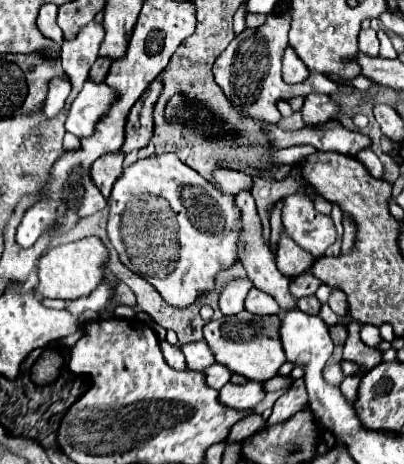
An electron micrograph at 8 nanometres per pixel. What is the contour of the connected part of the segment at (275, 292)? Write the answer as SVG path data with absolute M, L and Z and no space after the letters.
M248 189L240 191L240 195L236 195L236 205L240 207L242 211L242 221L244 221L244 231L242 231L242 239L244 239L244 245L242 245L242 253L240 253L240 261L242 265L246 267L248 271L248 277L252 281L252 285L268 295L272 295L276 299L276 303L280 305L282 311L290 311L296 307L296 297L290 293L290 279L286 279L284 275L280 275L280 271L276 269L276 261L274 261L274 255L270 253L264 237L262 237L262 223L260 223L260 217L256 213L256 203L254 203L254 197Z

